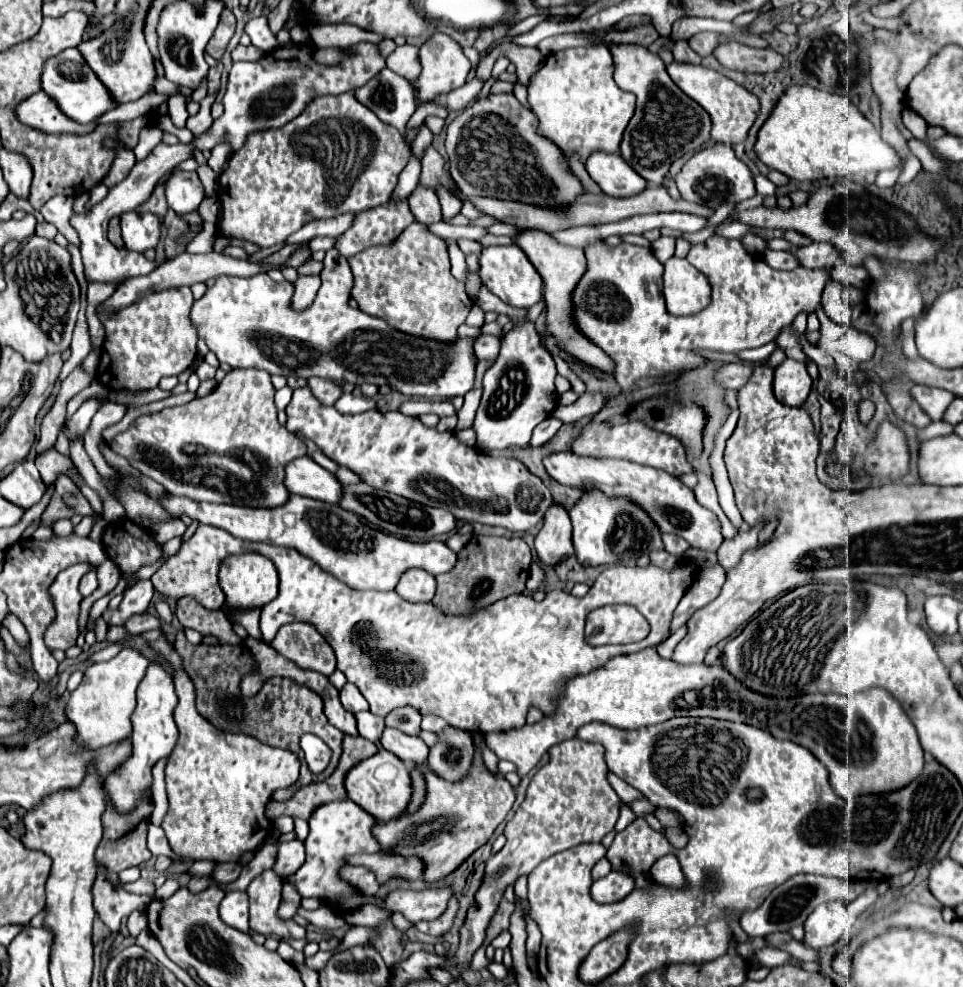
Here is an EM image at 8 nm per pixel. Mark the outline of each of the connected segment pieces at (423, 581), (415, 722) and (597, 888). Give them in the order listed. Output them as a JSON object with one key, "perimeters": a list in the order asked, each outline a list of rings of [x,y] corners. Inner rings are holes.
{"perimeters":[[[[409,570],[399,580],[395,592],[407,602],[431,602],[435,596],[435,578],[425,570]]],[[[399,708],[399,710],[393,710],[387,718],[385,718],[385,726],[389,728],[397,728],[409,736],[419,736],[421,728],[421,714],[415,712],[415,710],[409,710],[409,708]]],[[[611,872],[605,878],[593,882],[591,894],[593,894],[595,902],[611,904],[611,902],[623,900],[633,890],[633,886],[635,886],[635,882],[631,882],[631,878],[627,874]]]]}

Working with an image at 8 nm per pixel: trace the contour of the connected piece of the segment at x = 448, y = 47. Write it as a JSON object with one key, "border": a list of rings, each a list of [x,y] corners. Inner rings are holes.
{"border":[[[433,34],[421,48],[419,48],[419,62],[421,62],[421,74],[415,80],[409,80],[413,92],[417,94],[417,98],[425,104],[425,102],[433,102],[437,96],[447,94],[459,86],[465,84],[465,78],[471,70],[471,62],[465,58],[461,46],[451,40],[447,34]]]}

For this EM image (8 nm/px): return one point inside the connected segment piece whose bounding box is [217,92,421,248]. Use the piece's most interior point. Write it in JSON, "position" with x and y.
{"position":[337,157]}

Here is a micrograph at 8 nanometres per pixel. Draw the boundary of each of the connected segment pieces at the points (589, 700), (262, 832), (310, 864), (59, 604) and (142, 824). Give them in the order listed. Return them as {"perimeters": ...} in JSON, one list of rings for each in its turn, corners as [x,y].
{"perimeters":[[[[655,648],[615,656],[595,672],[571,678],[557,696],[553,714],[519,730],[488,733],[485,742],[499,758],[511,760],[519,776],[525,776],[551,746],[575,738],[577,730],[589,722],[635,730],[661,724],[675,716],[735,720],[763,728],[775,738],[805,746],[825,764],[829,784],[841,798],[847,798],[847,792],[865,796],[901,790],[921,774],[925,764],[923,748],[911,720],[899,702],[881,688],[871,688],[853,698],[843,694],[807,694],[787,700],[763,698],[739,686],[723,666],[677,666],[675,662],[663,660]]],[[[165,634],[149,646],[173,668],[173,684],[179,698],[179,704],[175,706],[173,720],[179,730],[179,740],[173,748],[173,752],[167,758],[165,766],[165,784],[167,784],[167,800],[169,810],[161,822],[161,828],[167,834],[167,840],[175,854],[187,856],[193,860],[213,860],[213,862],[237,862],[239,856],[249,850],[257,850],[257,846],[267,838],[271,824],[265,816],[265,804],[269,802],[273,790],[287,788],[295,784],[299,778],[299,758],[281,748],[271,748],[255,738],[249,738],[245,734],[233,734],[233,732],[221,732],[215,726],[211,726],[199,712],[195,710],[195,690],[193,682],[187,676],[181,656],[175,652],[175,648],[167,642]]],[[[351,800],[341,802],[327,802],[313,810],[309,818],[309,836],[305,840],[307,860],[297,870],[295,876],[283,878],[283,882],[291,882],[301,896],[317,896],[321,900],[329,900],[339,904],[337,912],[343,916],[343,912],[351,912],[363,904],[379,904],[377,898],[365,898],[355,888],[345,884],[339,878],[339,866],[343,864],[343,858],[349,854],[375,854],[379,852],[379,844],[375,842],[371,834],[371,826],[375,824],[375,818],[371,818],[361,806],[357,806]]],[[[81,562],[75,566],[69,566],[63,570],[53,586],[51,586],[51,598],[57,608],[57,618],[51,628],[47,628],[45,644],[49,650],[67,650],[75,644],[79,630],[77,630],[77,618],[79,618],[79,604],[83,596],[79,594],[79,582],[81,576],[97,568],[91,562]]],[[[145,796],[139,806],[133,810],[131,816],[119,816],[111,806],[107,806],[105,814],[103,814],[103,826],[105,826],[105,834],[103,834],[103,840],[95,852],[95,858],[99,864],[107,866],[111,872],[121,872],[125,868],[131,868],[131,866],[141,866],[145,864],[153,854],[149,852],[147,848],[147,824],[149,824],[149,818],[151,818],[151,812],[153,812],[153,800],[149,796]]]]}

